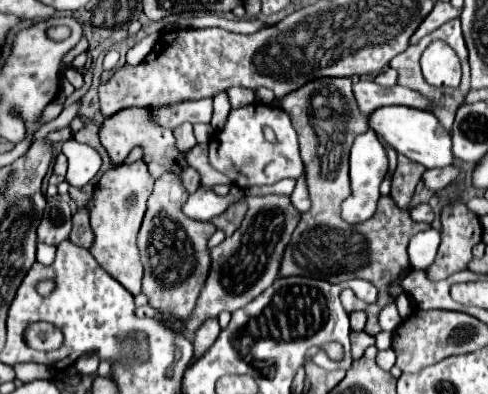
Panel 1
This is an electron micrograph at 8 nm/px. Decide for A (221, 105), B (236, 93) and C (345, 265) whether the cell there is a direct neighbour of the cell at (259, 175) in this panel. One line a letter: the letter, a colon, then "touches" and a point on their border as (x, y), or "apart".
A: touches (225, 122)
B: touches (244, 105)
C: touches (297, 137)

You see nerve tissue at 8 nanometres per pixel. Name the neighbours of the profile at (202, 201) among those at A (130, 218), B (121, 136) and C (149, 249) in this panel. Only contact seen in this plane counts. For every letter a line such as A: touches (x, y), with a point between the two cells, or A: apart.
A: apart
B: touches (195, 190)
C: touches (189, 216)

